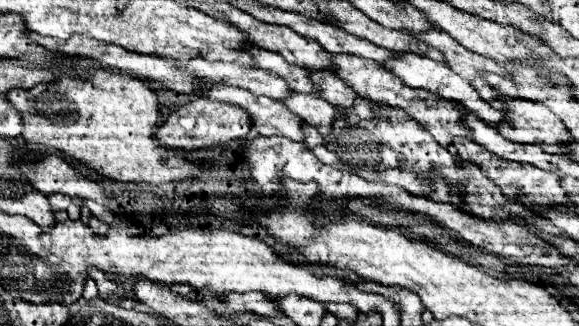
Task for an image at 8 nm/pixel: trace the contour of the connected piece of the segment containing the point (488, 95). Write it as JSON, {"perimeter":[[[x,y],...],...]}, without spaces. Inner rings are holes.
{"perimeter":[[[429,30],[429,32],[423,32],[415,38],[437,48],[445,56],[449,68],[455,70],[465,80],[469,80],[484,100],[494,101],[497,109],[504,107],[498,91],[493,86],[489,86],[485,80],[485,72],[493,72],[503,78],[509,78],[509,72],[505,72],[505,68],[501,64],[497,64],[495,60],[489,60],[485,56],[477,56],[475,52],[469,52],[457,40],[453,40],[447,32],[441,32],[441,30]]]}

